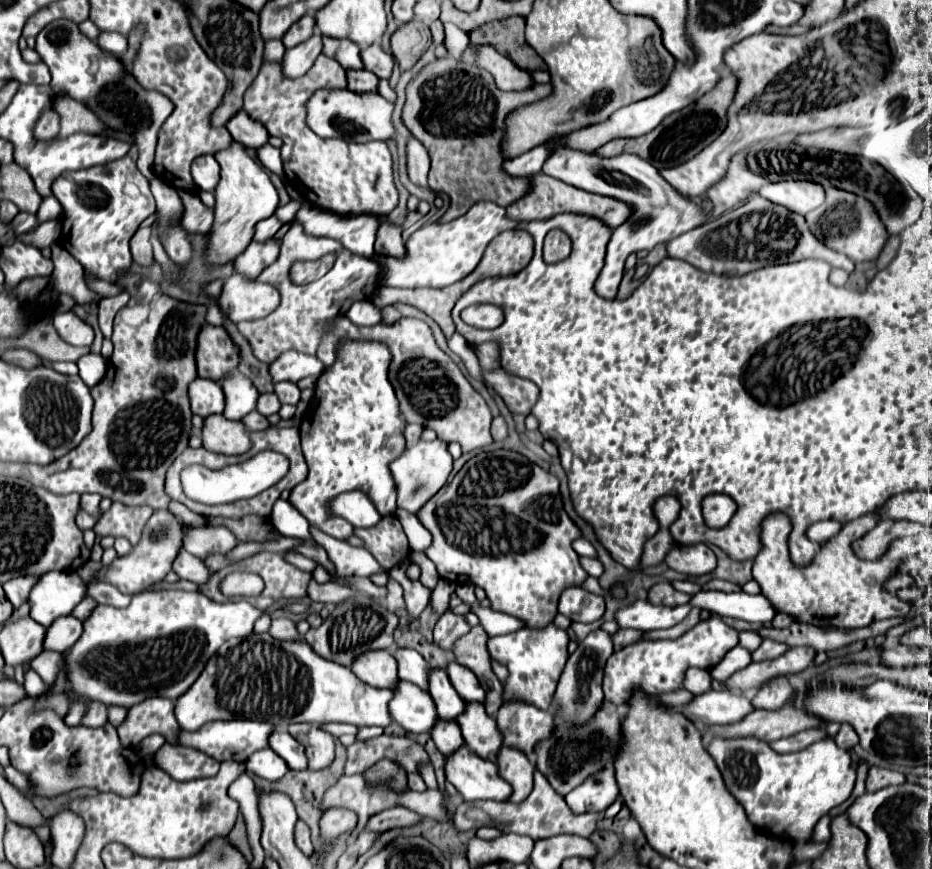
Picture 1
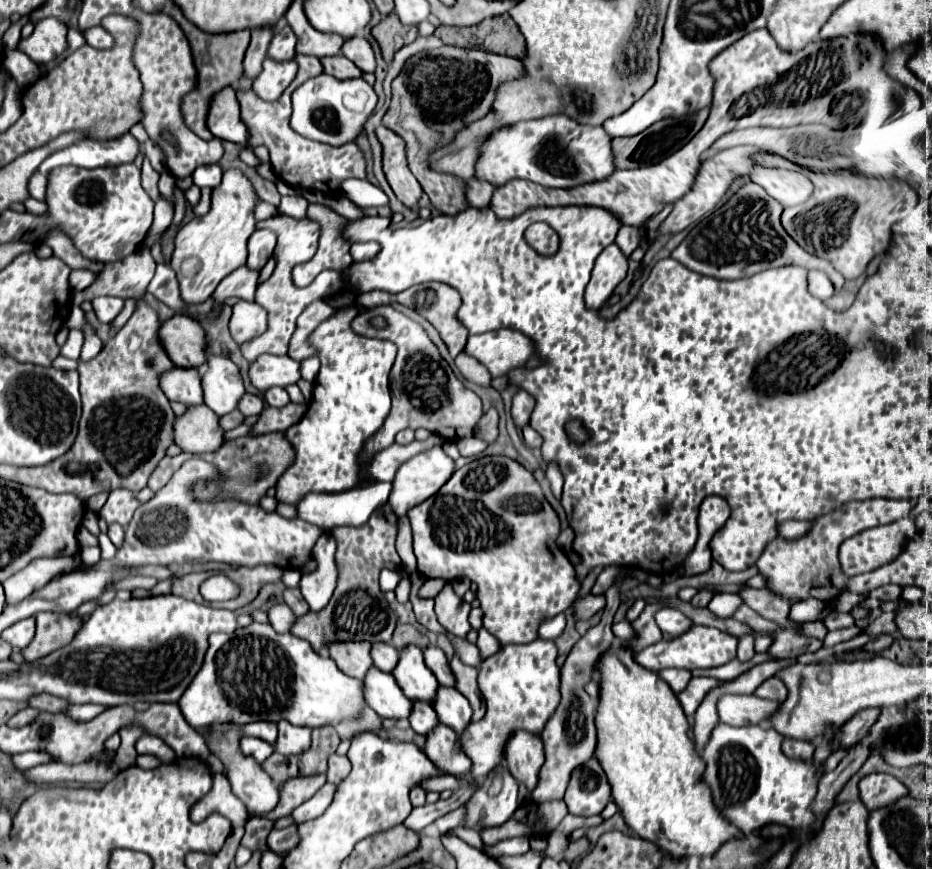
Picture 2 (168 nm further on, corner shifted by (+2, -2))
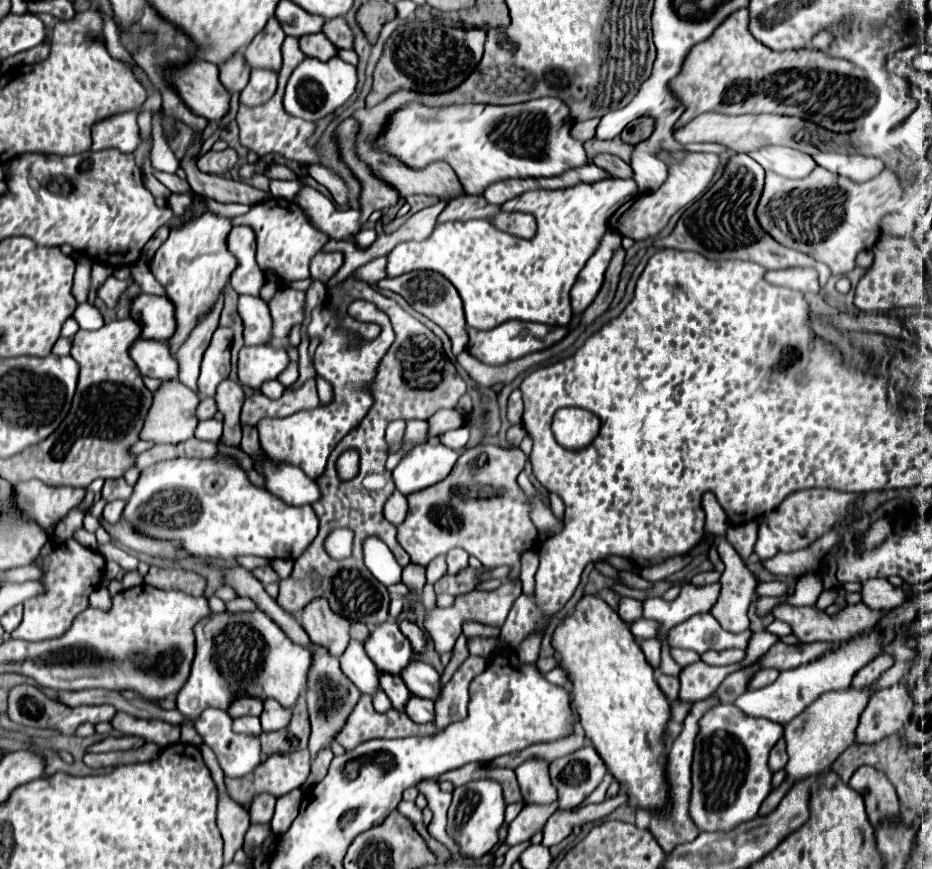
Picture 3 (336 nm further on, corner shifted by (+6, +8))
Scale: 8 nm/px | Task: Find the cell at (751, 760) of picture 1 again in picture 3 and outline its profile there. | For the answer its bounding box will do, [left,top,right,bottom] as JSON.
[690,704,782,832]

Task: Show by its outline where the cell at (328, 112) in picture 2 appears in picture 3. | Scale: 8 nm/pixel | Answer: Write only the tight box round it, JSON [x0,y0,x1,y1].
[284,56,358,122]

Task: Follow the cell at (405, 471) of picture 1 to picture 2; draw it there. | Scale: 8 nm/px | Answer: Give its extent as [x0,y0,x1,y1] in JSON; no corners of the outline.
[388,446,454,516]

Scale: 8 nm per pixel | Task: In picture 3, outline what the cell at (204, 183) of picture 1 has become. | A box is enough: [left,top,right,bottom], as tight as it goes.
[198,148,239,174]

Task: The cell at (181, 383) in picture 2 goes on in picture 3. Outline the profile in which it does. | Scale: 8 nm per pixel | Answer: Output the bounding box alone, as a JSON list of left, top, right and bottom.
[132,340,180,380]

